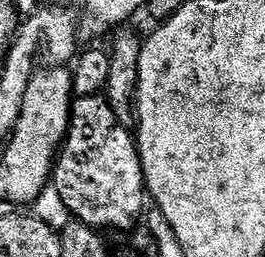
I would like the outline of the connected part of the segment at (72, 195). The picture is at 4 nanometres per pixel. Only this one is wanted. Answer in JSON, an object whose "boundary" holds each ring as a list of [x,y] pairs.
{"boundary":[[[105,94],[77,96],[71,102],[66,136],[58,148],[52,168],[52,185],[60,192],[64,205],[68,205],[71,216],[79,223],[87,223],[89,227],[126,233],[137,224],[134,223],[137,219],[139,222],[143,218],[144,184],[136,139],[131,128],[116,121],[116,113],[112,113],[112,105],[108,105]]]}

